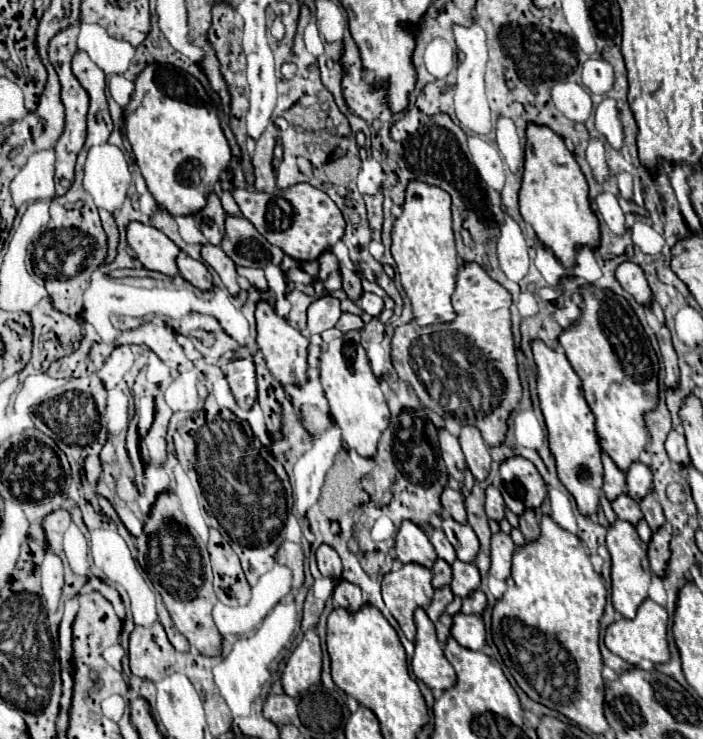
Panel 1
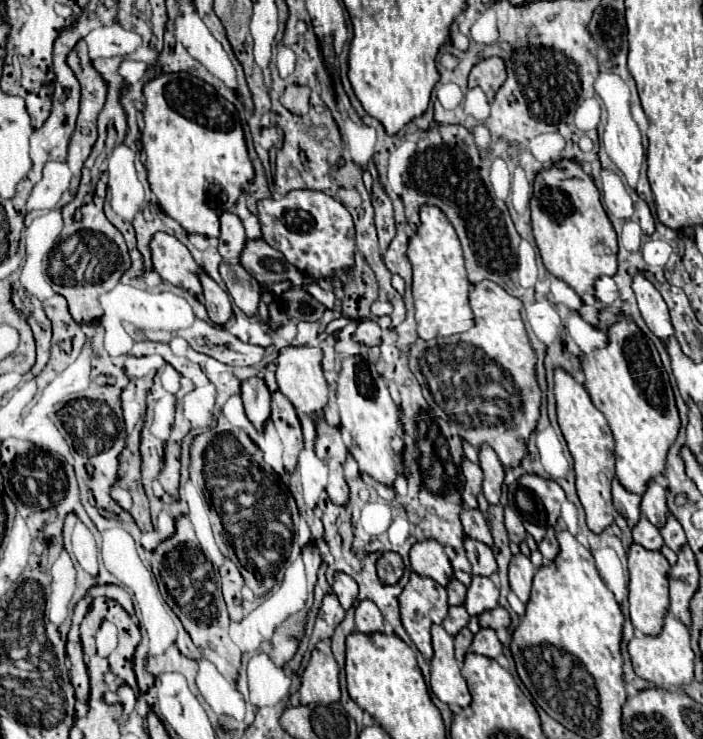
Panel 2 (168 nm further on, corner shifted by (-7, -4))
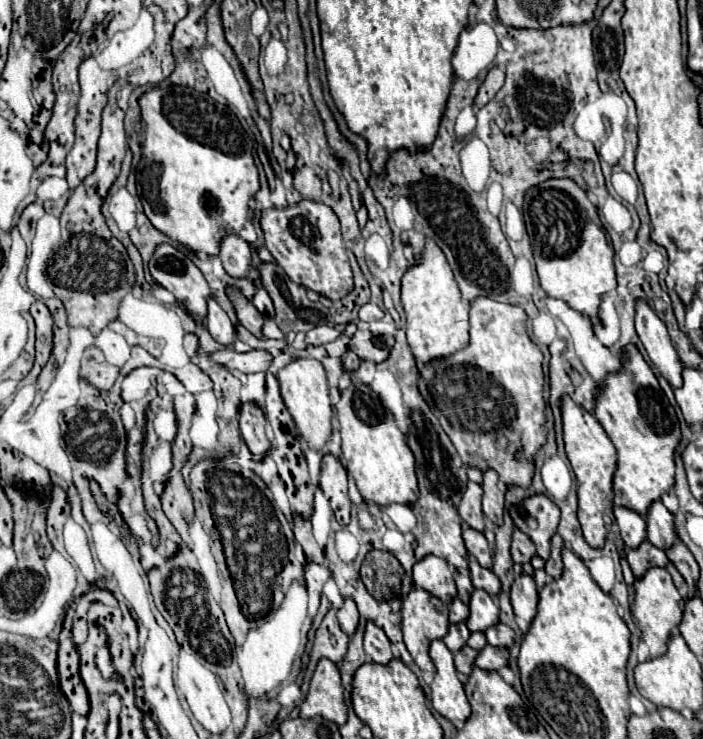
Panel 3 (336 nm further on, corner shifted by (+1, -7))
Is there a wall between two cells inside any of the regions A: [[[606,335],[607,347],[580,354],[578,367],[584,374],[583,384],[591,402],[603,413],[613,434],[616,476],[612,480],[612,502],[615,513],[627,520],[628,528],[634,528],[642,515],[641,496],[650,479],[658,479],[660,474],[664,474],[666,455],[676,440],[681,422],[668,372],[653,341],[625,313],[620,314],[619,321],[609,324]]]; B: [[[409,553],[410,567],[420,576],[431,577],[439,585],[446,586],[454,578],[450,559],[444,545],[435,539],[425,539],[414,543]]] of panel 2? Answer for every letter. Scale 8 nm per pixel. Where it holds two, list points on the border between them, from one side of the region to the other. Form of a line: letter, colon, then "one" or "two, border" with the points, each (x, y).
A: two, border (616, 475), (616, 478), (628, 490), (636, 492), (640, 496)
B: one

